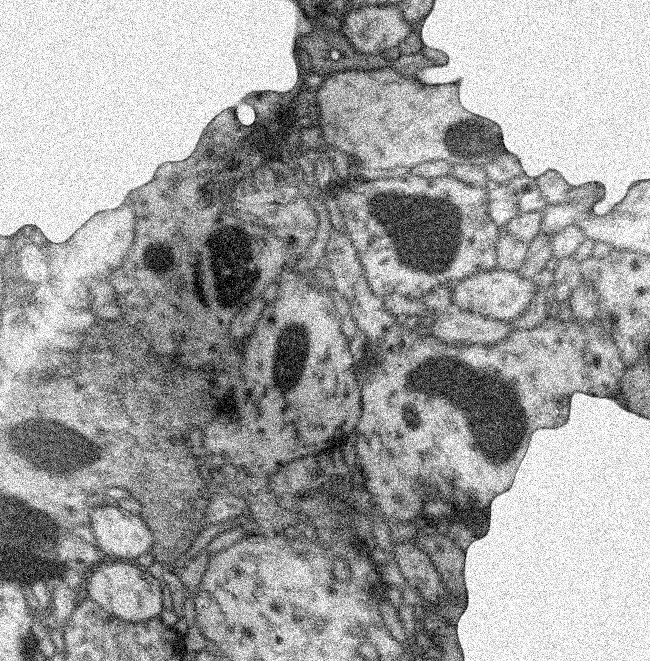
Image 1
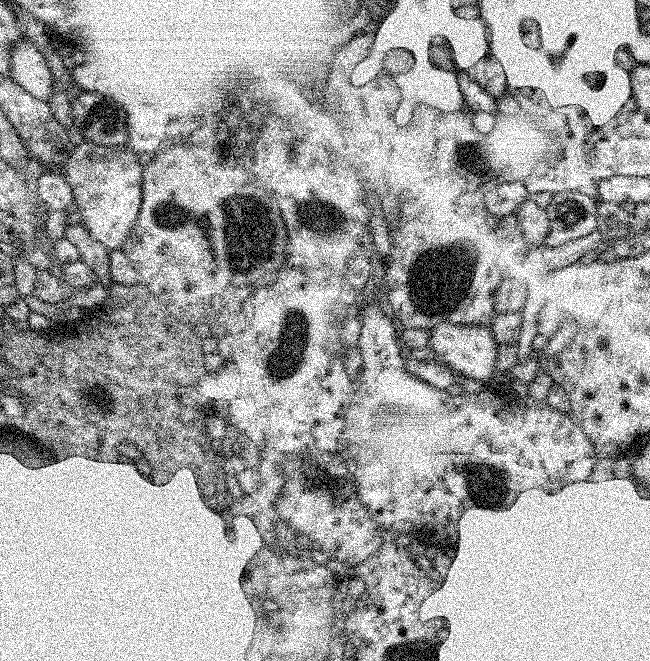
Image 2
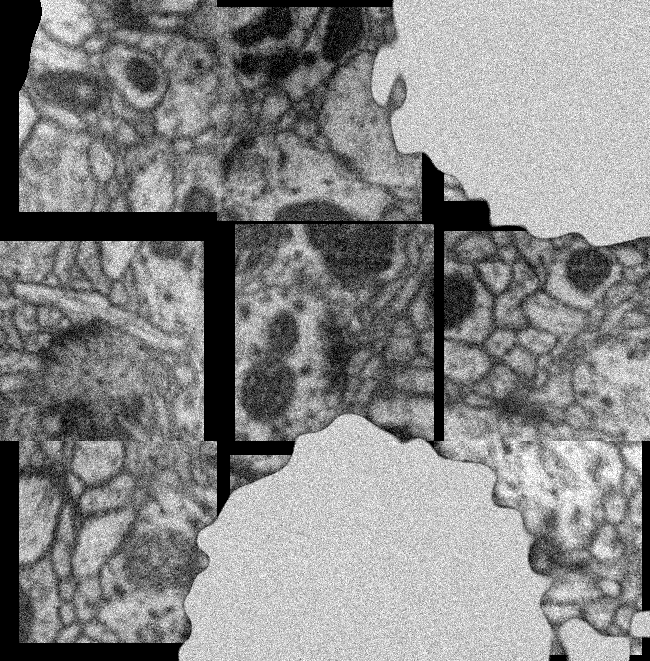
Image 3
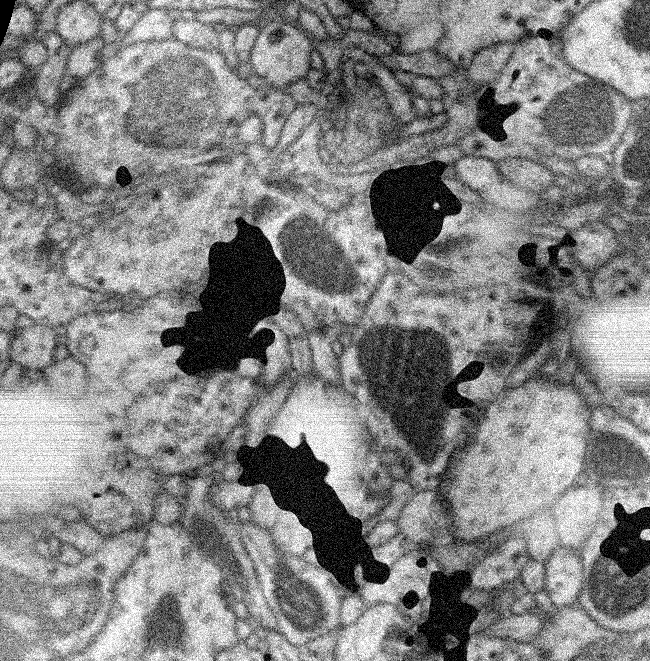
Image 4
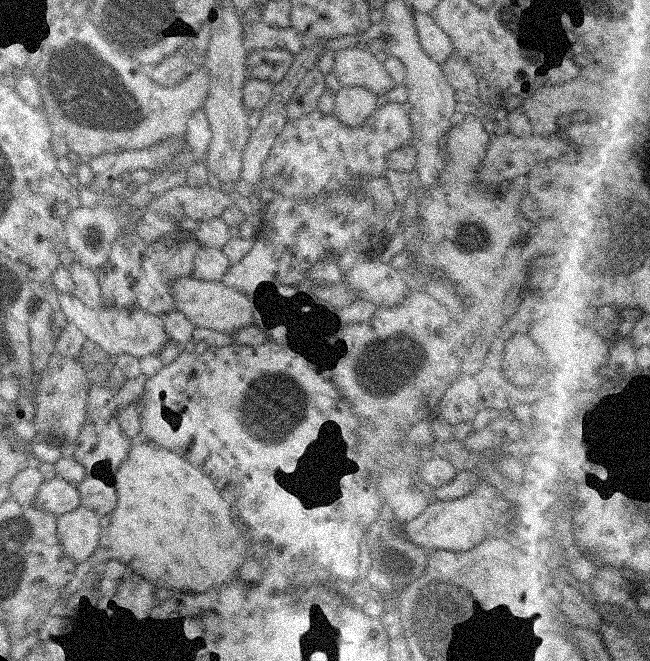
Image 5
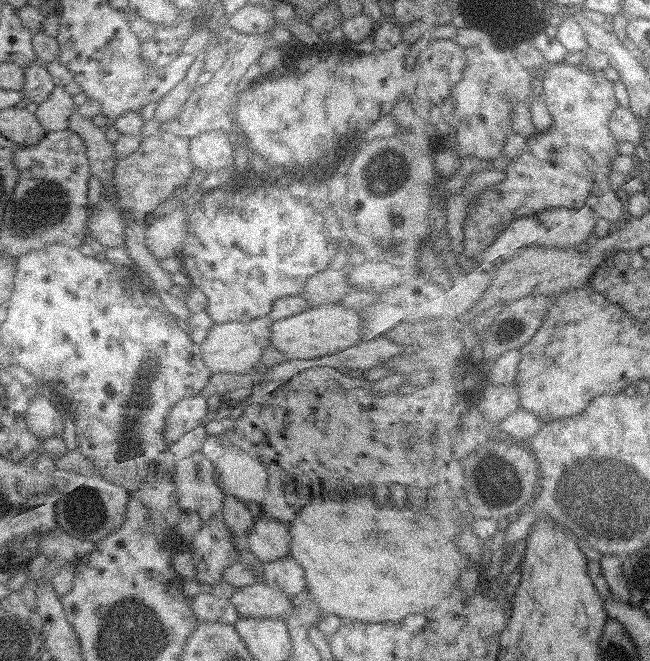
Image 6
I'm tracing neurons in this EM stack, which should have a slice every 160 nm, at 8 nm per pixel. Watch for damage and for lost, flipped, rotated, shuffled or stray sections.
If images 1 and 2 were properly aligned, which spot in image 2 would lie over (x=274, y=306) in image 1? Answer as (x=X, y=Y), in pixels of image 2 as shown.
(x=285, y=294)

